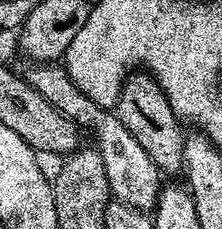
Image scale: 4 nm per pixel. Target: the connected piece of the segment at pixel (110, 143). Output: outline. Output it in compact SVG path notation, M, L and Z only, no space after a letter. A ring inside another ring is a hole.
M33 64L30 69L22 69L24 80L39 90L69 120L76 122L79 128L93 127L97 134L95 146L101 151L105 174L107 174L109 191L116 200L135 206L141 211L152 211L157 204L157 196L163 187L161 171L157 168L147 150L136 141L127 130L122 120L112 109L92 102L77 86L73 84L70 74L61 64Z

